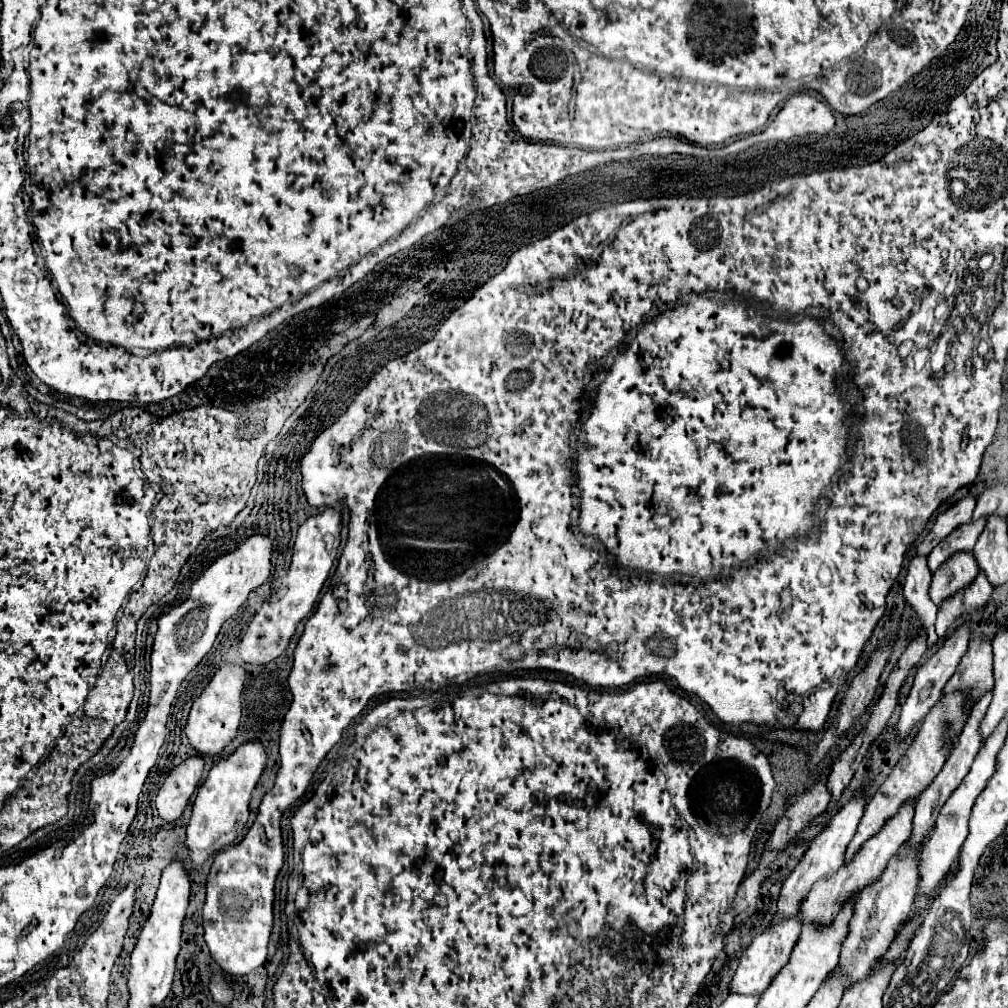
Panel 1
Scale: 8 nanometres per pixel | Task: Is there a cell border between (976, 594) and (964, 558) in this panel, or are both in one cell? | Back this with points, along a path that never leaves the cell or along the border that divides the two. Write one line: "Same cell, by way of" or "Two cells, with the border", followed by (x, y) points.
Two cells, with the border (938, 608), (942, 607), (942, 604), (954, 596), (954, 594), (969, 588), (974, 583), (979, 571)

